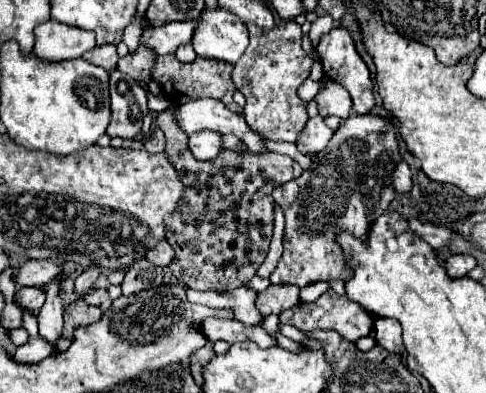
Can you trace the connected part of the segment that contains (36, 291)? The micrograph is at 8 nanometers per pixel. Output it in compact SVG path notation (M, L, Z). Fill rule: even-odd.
M18 287L16 289L16 301L22 307L36 311L44 303L44 291L40 287Z

